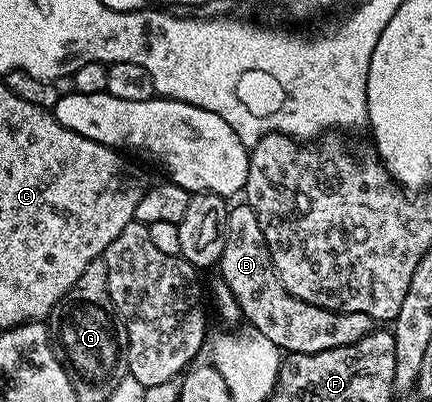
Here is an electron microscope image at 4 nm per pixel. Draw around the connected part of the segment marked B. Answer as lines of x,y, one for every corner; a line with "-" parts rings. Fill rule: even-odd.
247,204
240,205
230,205
225,215
225,243
219,263
219,276
227,288
231,288
231,296
235,296
239,304
242,319
252,329
267,336
271,344
289,354
310,354
355,344
355,340
363,340
363,336
373,331
375,319
363,312
340,314
291,296
275,272
271,252
255,212

